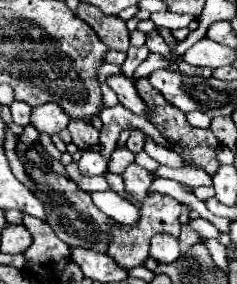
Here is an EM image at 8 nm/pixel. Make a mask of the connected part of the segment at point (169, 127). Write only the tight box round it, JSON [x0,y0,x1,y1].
[135,78,219,174]

